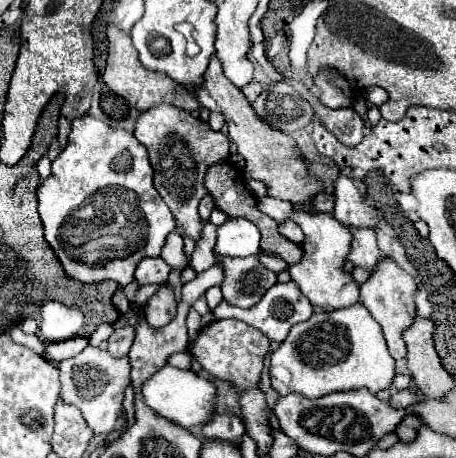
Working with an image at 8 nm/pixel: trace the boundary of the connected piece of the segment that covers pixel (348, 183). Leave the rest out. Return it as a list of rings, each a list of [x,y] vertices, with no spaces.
[[[339,177],[335,183],[335,209],[333,217],[349,229],[377,229],[379,219],[375,209],[367,203],[365,195],[355,187],[349,177]]]

